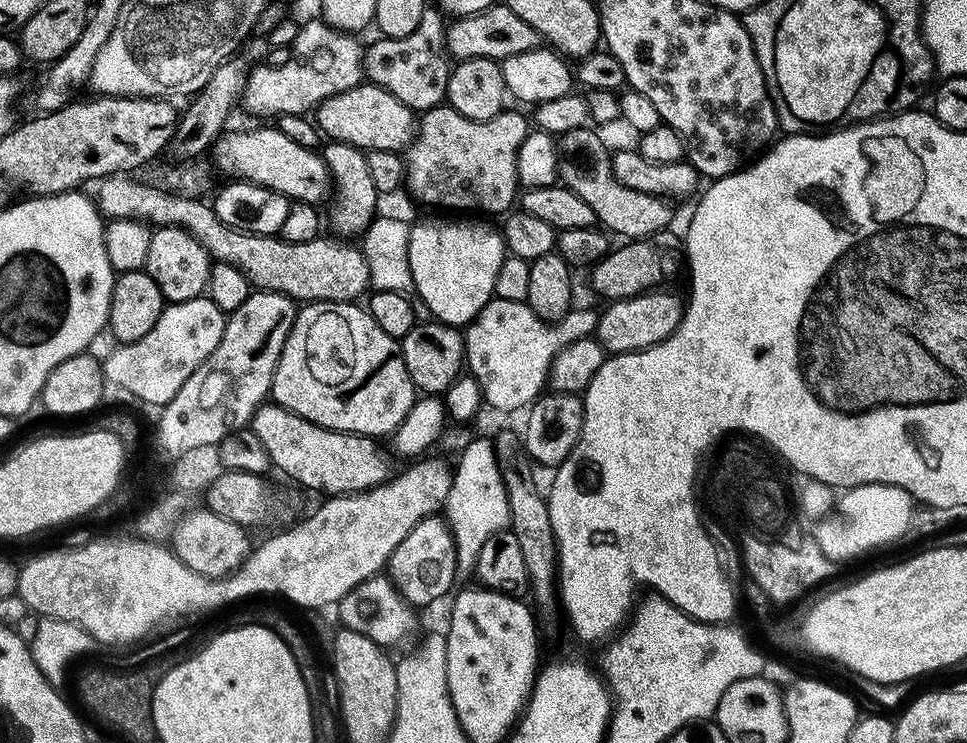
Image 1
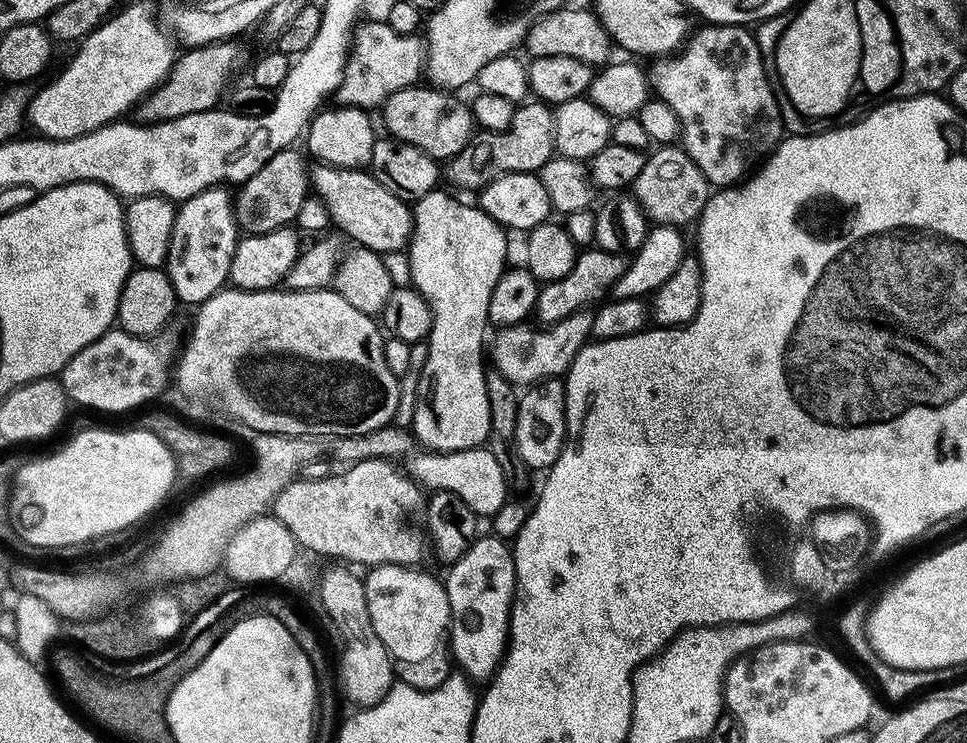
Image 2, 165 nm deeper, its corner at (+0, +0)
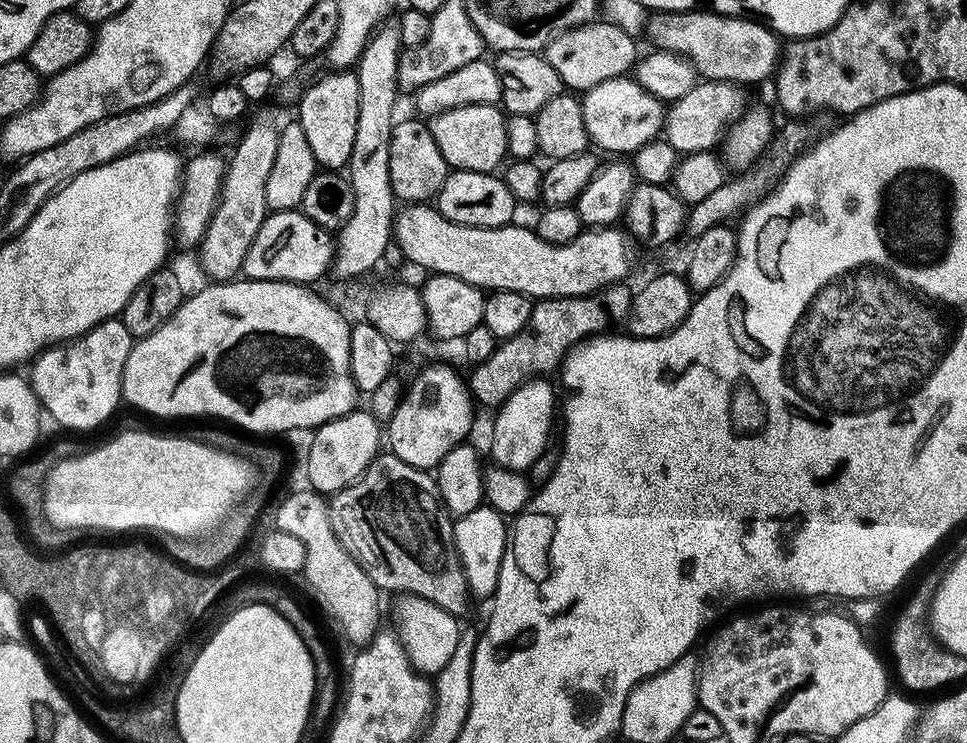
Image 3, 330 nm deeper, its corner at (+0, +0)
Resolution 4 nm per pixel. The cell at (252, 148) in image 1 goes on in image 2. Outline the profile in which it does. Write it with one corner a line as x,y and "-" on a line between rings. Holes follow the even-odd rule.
316,162
310,168
310,188
319,196
328,210
328,219
333,225
341,228
339,231
352,239
353,245
369,248
381,254
386,252
403,252
412,238
412,210
402,198
390,194
382,182
378,182
371,171
358,168
339,168
327,162

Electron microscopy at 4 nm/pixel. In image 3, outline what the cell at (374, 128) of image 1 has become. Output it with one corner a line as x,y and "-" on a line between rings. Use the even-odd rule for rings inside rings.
495,104
458,106
437,112
427,121
430,134
434,134
434,142
438,142
438,150
442,150
442,158
446,158
449,169
462,172
495,173
505,163
507,125
505,113

